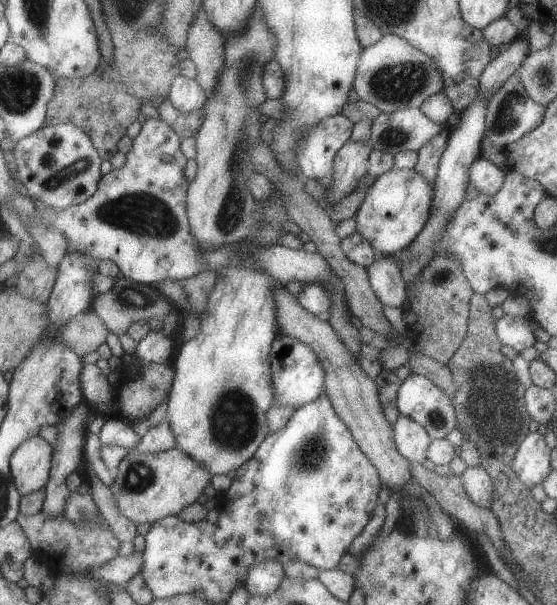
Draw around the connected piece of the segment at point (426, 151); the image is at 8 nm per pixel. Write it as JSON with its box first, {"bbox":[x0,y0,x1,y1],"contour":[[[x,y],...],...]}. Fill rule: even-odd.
{"bbox":[413,126,450,190],"contour":[[[445,126],[438,135],[425,141],[417,151],[417,162],[413,169],[416,169],[416,173],[426,179],[426,183],[432,187],[432,190],[437,175],[437,163],[440,163],[440,156],[446,149],[448,135],[450,135],[449,128]]]}

